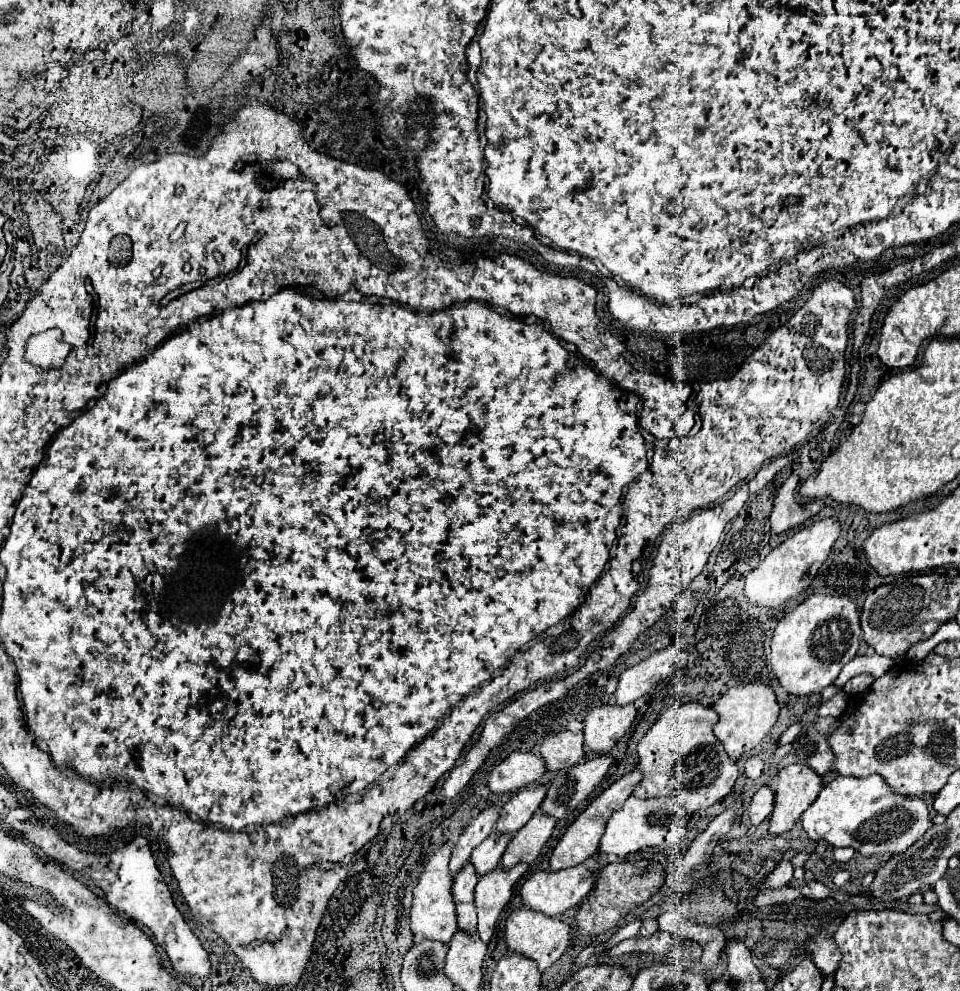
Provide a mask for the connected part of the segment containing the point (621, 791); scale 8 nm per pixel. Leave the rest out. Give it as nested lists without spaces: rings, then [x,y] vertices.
[[[634,770],[626,776],[622,776],[620,780],[616,780],[608,790],[604,790],[578,818],[576,822],[566,830],[566,834],[560,838],[560,842],[556,844],[552,856],[550,856],[550,868],[552,870],[566,870],[570,866],[578,866],[582,864],[586,858],[594,856],[598,852],[598,842],[606,830],[606,822],[610,820],[610,816],[622,808],[622,804],[626,802],[626,798],[632,794],[632,790],[638,786],[638,782],[642,780],[642,772]]]

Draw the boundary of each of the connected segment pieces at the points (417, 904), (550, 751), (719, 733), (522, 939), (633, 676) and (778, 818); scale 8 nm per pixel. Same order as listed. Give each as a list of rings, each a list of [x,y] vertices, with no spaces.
[[[444,844],[426,864],[424,874],[420,876],[418,886],[414,888],[414,902],[410,910],[410,928],[416,938],[438,940],[442,944],[450,944],[452,936],[456,934],[456,910],[452,898],[452,876],[448,870],[450,860],[450,844]]]
[[[560,732],[550,734],[544,738],[540,756],[546,762],[546,768],[550,772],[558,772],[564,768],[572,768],[580,762],[584,762],[584,748],[582,748],[582,734],[572,732]]]
[[[770,686],[732,688],[712,708],[720,716],[718,724],[714,726],[714,734],[722,742],[722,746],[726,748],[726,752],[732,760],[738,760],[740,756],[750,752],[756,744],[760,744],[764,740],[764,736],[772,730],[772,726],[776,724],[778,714],[780,714],[780,706],[778,706],[776,696]]]
[[[514,910],[508,918],[506,918],[506,946],[510,952],[514,954],[524,954],[526,958],[534,960],[538,964],[538,970],[544,972],[546,968],[550,968],[566,950],[566,946],[570,944],[570,926],[564,924],[558,918],[550,918],[544,916],[540,912],[534,910]]]
[[[668,646],[652,654],[648,660],[624,670],[618,680],[618,690],[614,692],[614,702],[618,706],[626,706],[646,696],[656,688],[658,682],[670,678],[676,670],[686,668],[688,654],[676,646]]]
[[[804,762],[790,764],[778,772],[776,806],[770,816],[770,834],[790,830],[822,790],[822,778]]]

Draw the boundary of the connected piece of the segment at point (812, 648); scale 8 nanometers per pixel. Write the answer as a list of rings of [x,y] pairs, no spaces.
[[[812,594],[782,618],[772,636],[770,664],[780,684],[794,696],[818,694],[830,686],[842,666],[858,652],[860,616],[856,604],[846,596]]]

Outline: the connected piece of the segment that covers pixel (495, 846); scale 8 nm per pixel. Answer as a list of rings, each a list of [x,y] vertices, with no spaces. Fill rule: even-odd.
[[[492,832],[480,846],[476,846],[476,850],[470,856],[470,862],[474,864],[478,876],[490,874],[500,864],[500,858],[502,858],[510,838],[512,838],[510,834]]]

